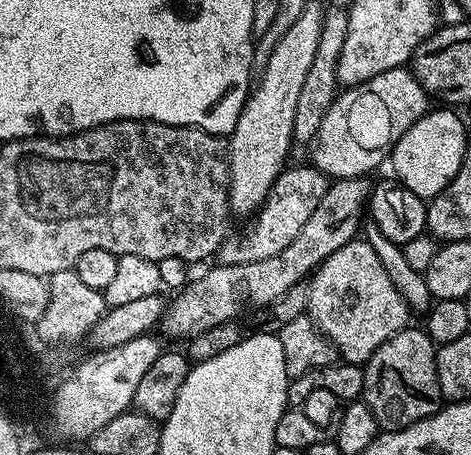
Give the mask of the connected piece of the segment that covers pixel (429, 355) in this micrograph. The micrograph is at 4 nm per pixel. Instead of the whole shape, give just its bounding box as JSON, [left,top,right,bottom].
[360,325,444,431]

